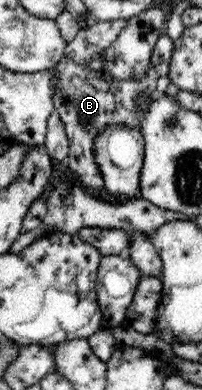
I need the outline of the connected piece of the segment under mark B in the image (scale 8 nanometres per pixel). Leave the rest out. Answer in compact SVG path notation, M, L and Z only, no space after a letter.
M161 34L156 38L153 53L151 54L151 65L147 74L140 79L117 80L112 74L105 70L92 70L88 66L76 64L64 55L60 62L50 71L54 74L54 96L53 107L58 112L66 137L69 141L69 154L66 163L76 178L92 189L104 189L104 180L95 161L94 137L100 129L104 129L110 123L118 123L122 127L136 128L141 122L142 112L136 110L135 98L139 94L150 94L157 92L156 81L159 77L168 74L170 57L172 57L173 40Z

